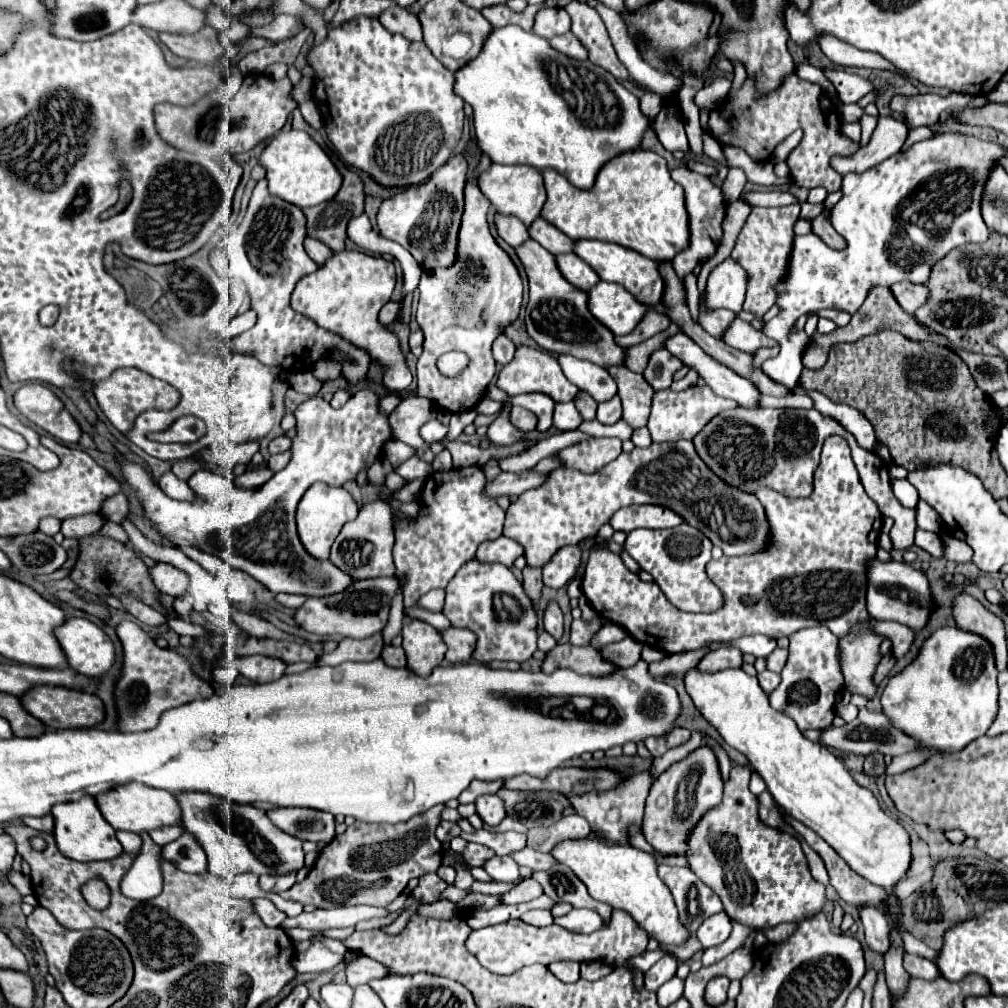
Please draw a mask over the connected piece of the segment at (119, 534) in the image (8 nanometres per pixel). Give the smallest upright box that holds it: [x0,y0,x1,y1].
[100,522,128,544]

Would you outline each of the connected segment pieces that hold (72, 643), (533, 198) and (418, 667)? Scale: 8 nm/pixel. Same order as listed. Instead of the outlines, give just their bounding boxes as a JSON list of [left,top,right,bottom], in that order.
[[56,618,114,678],[478,164,546,226],[402,620,446,678]]

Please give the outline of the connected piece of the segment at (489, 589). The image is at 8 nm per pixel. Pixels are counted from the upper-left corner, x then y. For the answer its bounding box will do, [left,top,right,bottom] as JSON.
[444,560,538,664]

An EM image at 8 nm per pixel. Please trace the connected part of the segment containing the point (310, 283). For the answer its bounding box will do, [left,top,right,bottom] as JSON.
[292,250,412,392]

